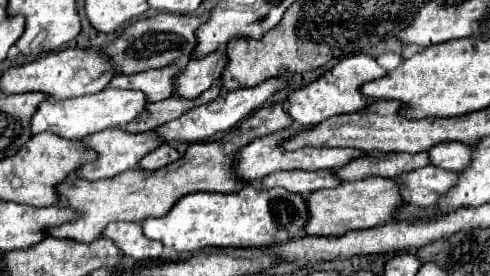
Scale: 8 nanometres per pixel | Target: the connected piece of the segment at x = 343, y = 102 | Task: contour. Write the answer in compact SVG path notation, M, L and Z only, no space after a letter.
M369 54L347 56L345 60L341 60L337 66L333 66L329 72L325 72L321 78L317 78L309 86L293 90L289 100L287 100L287 112L291 114L293 120L297 120L299 124L305 124L305 126L321 124L323 120L327 120L331 116L337 116L337 114L359 112L359 110L367 108L367 104L371 104L369 98L361 96L359 88L367 80L375 80L375 78L381 78L385 74L387 74L387 70L381 68L377 64L377 60L373 56L369 56Z

